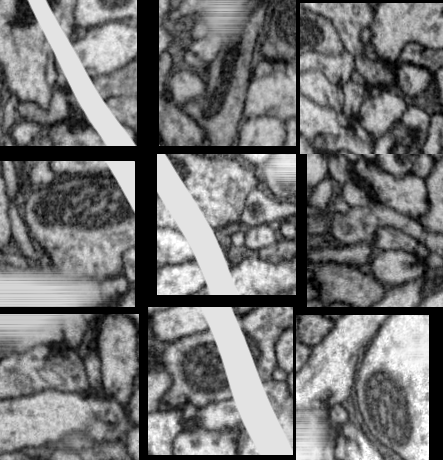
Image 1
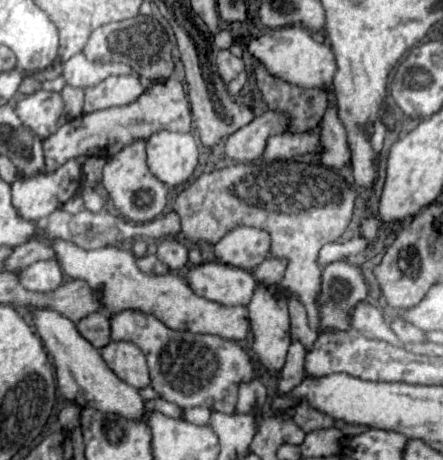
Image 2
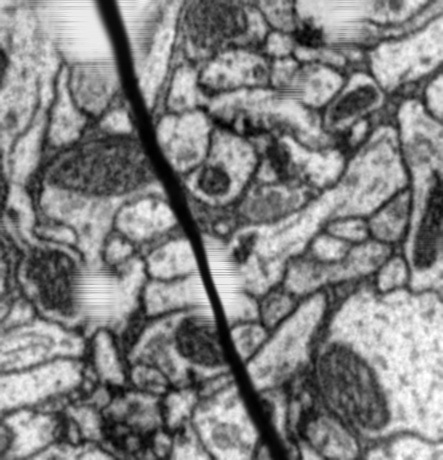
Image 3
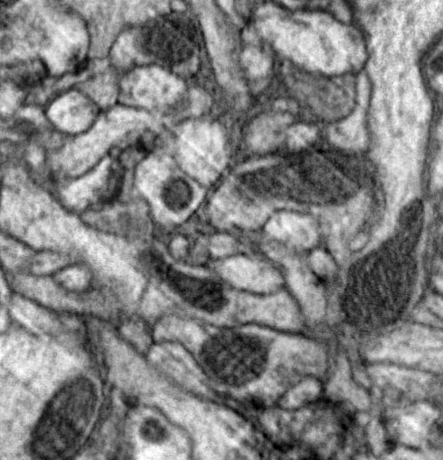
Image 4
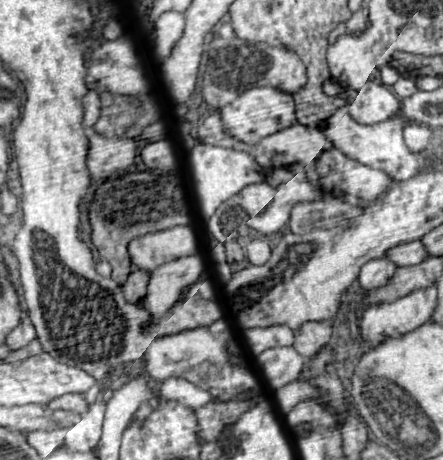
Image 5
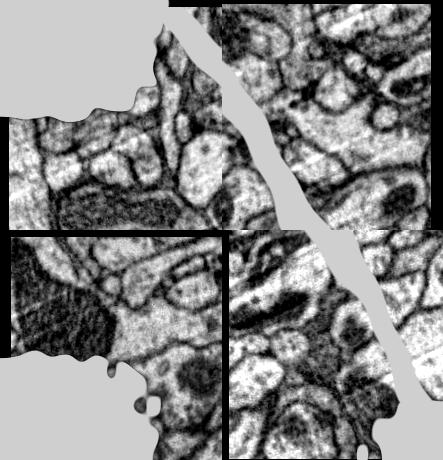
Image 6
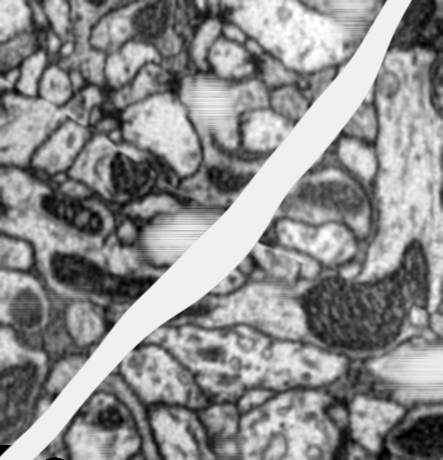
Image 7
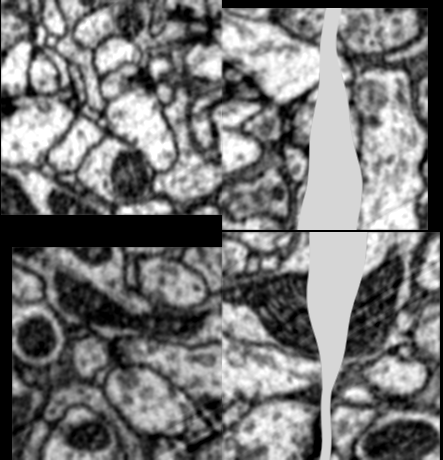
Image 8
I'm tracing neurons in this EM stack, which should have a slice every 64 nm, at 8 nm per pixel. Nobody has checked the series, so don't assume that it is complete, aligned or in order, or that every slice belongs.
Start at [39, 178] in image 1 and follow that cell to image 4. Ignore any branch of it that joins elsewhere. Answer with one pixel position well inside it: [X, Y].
[350, 135]

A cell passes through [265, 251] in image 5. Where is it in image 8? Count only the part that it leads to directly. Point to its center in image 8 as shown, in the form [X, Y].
[131, 267]

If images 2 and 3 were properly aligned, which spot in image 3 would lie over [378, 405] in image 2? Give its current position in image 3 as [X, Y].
[21, 390]

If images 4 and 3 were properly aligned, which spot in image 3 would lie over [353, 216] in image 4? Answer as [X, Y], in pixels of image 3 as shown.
[74, 211]

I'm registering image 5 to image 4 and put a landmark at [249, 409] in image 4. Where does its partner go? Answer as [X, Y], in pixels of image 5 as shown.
[241, 401]

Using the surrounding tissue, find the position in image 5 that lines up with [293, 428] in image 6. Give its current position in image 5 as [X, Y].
[303, 431]

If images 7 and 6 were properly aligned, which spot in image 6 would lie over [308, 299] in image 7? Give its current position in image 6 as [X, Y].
[116, 315]

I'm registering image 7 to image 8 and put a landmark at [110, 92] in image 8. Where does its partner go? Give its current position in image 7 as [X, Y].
[127, 98]

